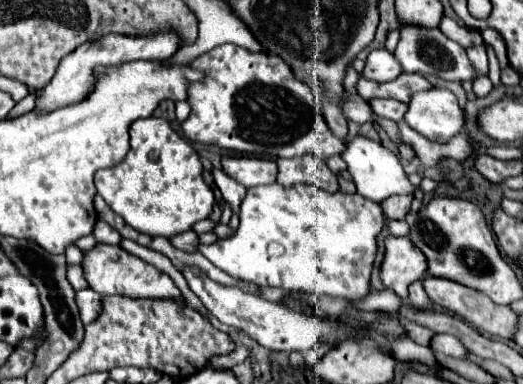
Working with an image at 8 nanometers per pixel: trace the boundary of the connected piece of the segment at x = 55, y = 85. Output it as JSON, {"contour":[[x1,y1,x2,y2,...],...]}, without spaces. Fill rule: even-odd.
{"contour":[[159,32,159,34,149,36,149,38,107,34,99,40,85,42,83,46,75,48,71,54,67,54,61,60,55,76,51,78,51,82,45,88,35,90,35,110,47,114,47,112,53,112,53,110,63,108,63,106,79,104,91,94,93,84,97,82,97,74,95,74,97,68,121,66,121,64,127,64,127,62,133,62,133,60,165,60,179,48,179,42,181,40,175,32]]}

